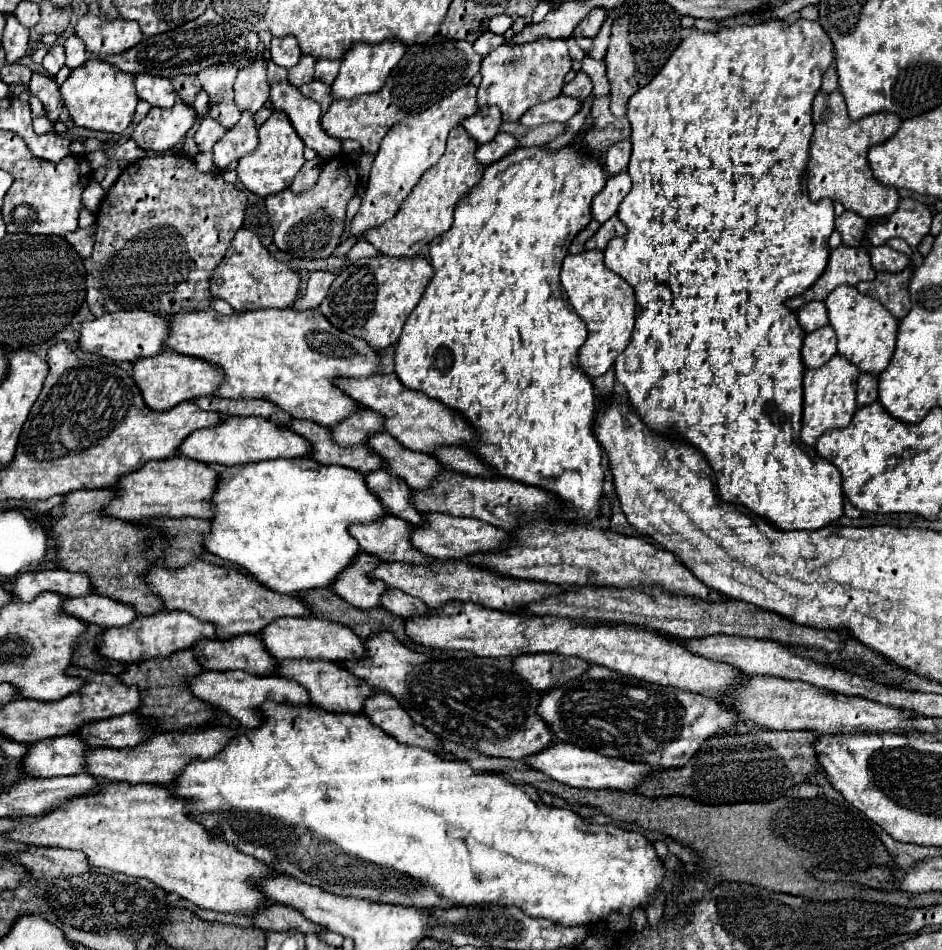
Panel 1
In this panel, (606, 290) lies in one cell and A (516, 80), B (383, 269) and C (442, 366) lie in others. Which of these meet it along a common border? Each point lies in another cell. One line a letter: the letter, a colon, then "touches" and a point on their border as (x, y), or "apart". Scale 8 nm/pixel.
A: apart
B: apart
C: touches (577, 315)

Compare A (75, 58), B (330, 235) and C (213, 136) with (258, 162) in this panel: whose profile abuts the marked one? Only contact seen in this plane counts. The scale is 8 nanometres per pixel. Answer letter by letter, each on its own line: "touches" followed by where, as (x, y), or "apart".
A: apart
B: touches (276, 193)
C: apart

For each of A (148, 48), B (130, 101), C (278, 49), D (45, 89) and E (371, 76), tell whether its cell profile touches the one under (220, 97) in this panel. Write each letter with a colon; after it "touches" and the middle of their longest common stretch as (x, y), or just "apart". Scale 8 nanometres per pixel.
A: touches (219, 64)
B: apart
C: apart
D: apart
E: apart

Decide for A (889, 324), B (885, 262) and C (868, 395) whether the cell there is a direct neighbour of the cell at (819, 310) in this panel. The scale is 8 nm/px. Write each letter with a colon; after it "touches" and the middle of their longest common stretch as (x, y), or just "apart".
A: touches (827, 311)
B: apart
C: apart

